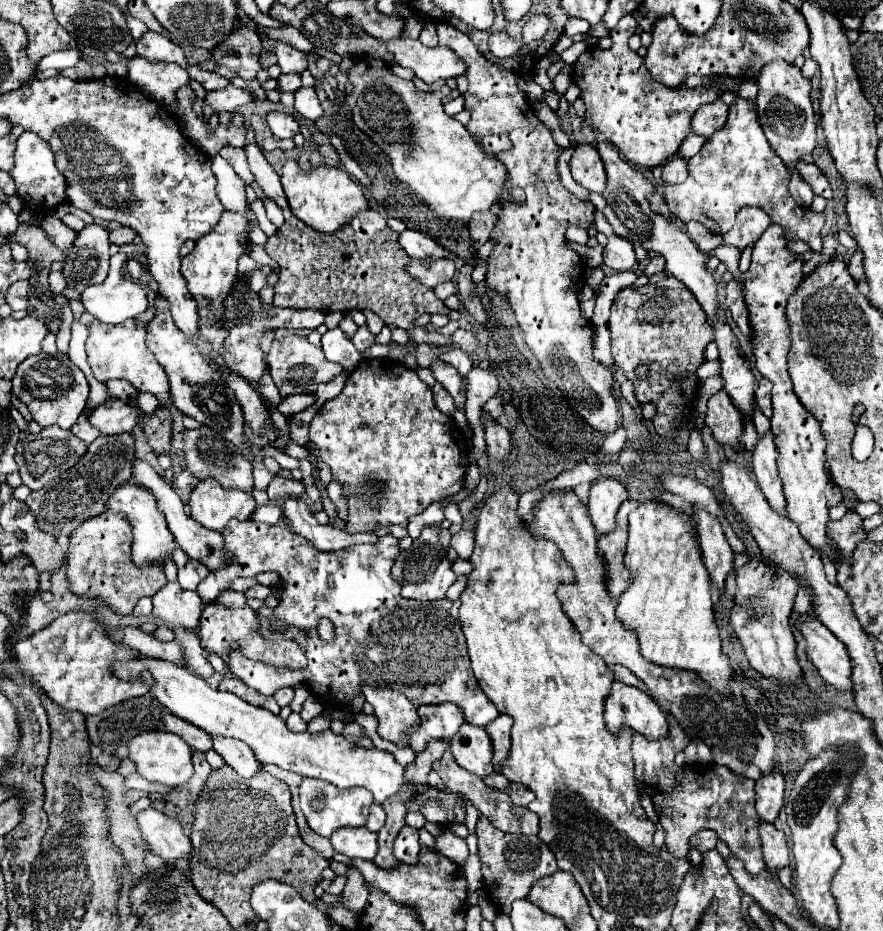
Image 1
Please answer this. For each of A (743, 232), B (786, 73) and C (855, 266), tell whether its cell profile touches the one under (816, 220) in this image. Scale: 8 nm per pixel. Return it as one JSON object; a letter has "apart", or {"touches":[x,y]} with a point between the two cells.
{"A":{"touches":[749,205]},"B":{"touches":[780,156]},"C":"apart"}

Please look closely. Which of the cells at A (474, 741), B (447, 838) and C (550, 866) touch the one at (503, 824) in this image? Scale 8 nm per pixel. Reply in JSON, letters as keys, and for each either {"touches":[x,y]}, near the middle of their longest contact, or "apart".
{"A":{"touches":[463,767]},"B":"apart","C":{"touches":[505,831]}}

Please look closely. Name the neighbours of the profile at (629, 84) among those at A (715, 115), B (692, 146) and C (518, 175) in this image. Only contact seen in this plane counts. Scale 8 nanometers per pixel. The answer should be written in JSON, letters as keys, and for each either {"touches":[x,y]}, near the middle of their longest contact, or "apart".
{"A":{"touches":[697,110]},"B":{"touches":[681,143]},"C":"apart"}

